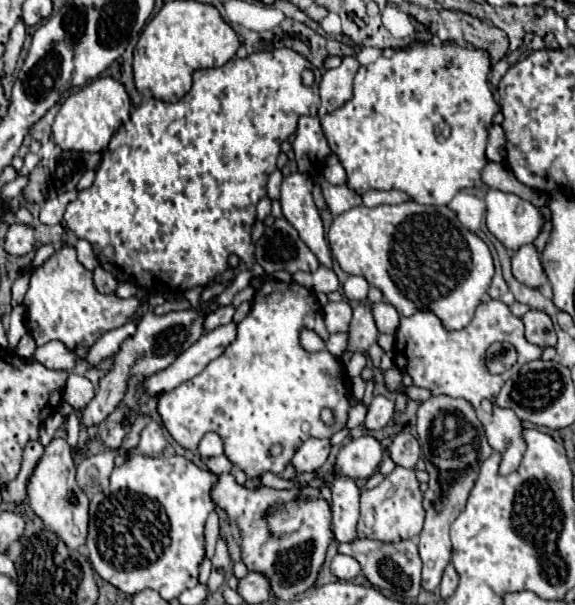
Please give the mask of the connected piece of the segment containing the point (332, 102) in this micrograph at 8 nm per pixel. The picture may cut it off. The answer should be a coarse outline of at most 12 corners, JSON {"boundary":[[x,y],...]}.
{"boundary":[[342,58],[320,82],[318,114],[338,110],[352,98],[360,64]]}

